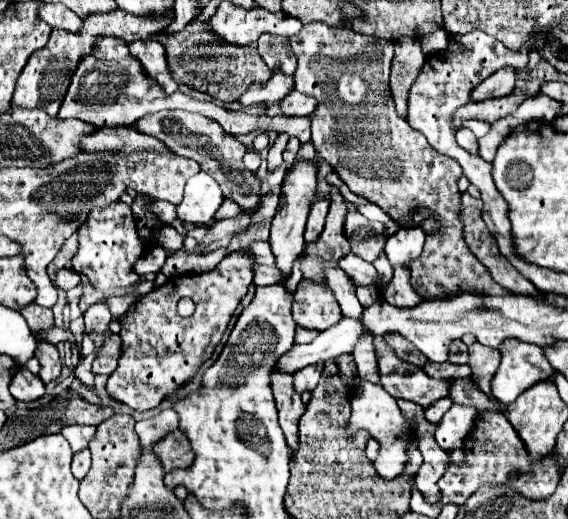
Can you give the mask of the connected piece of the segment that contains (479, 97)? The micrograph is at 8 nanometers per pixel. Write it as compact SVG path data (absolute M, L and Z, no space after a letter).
M500 69L498 73L482 81L478 89L474 89L472 101L486 101L486 99L510 95L514 91L514 81L516 81L516 69Z

